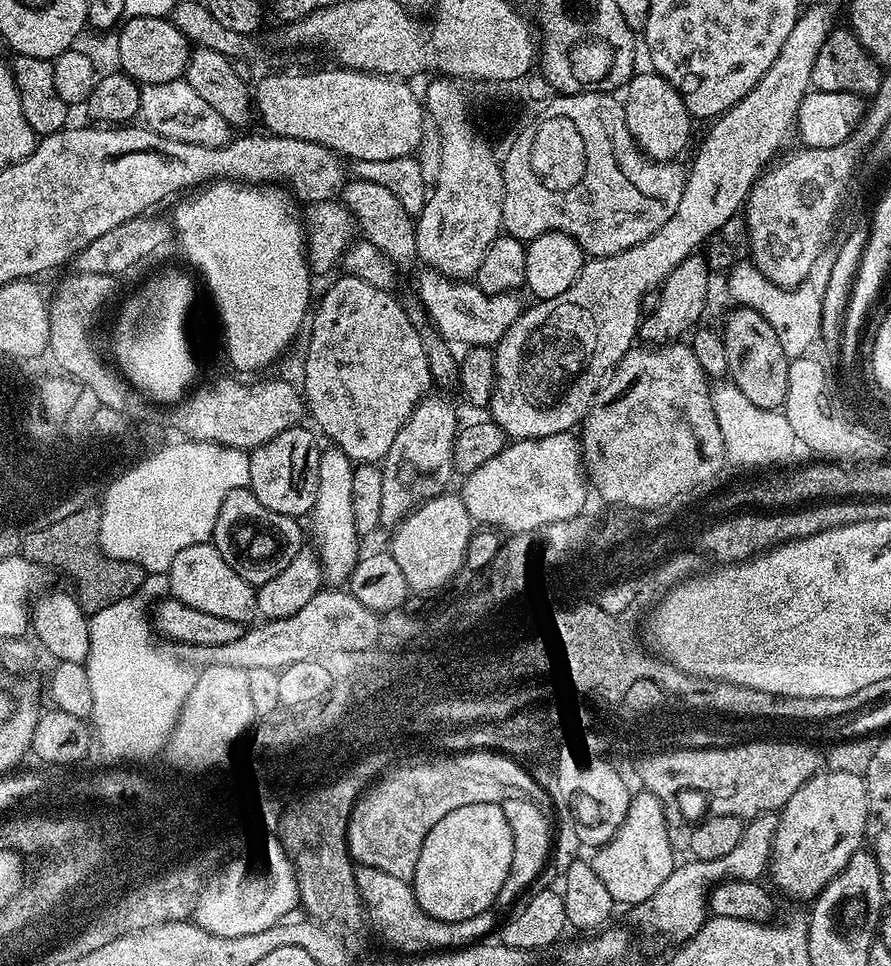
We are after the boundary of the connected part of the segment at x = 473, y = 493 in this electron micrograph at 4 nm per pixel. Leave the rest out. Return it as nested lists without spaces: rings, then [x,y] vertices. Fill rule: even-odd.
[[[559,432],[553,436],[543,436],[537,440],[516,440],[509,443],[509,446],[501,447],[500,452],[494,457],[490,458],[490,462],[486,462],[482,466],[478,466],[473,472],[467,473],[463,477],[464,485],[458,489],[460,501],[466,506],[469,516],[477,525],[489,524],[492,528],[505,528],[508,534],[532,534],[537,530],[541,530],[548,524],[553,524],[559,520],[574,519],[576,516],[581,515],[585,511],[584,508],[584,488],[580,485],[580,472],[582,476],[582,448],[578,443],[577,437],[572,432]]]

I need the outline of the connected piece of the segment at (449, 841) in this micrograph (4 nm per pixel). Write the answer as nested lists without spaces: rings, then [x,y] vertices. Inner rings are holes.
[[[486,802],[462,804],[426,834],[410,885],[426,914],[446,922],[458,922],[496,904],[513,858],[514,838],[508,812]]]

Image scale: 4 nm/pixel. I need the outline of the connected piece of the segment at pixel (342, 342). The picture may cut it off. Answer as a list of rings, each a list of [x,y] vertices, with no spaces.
[[[341,275],[341,280],[336,280],[328,288],[328,293],[320,300],[320,305],[315,305],[310,322],[312,332],[310,344],[304,362],[304,372],[300,386],[305,403],[309,410],[309,417],[326,437],[330,432],[330,416],[318,416],[324,408],[326,414],[330,414],[330,382],[333,377],[348,377],[352,390],[356,392],[360,406],[372,408],[372,416],[368,418],[368,424],[362,434],[366,434],[366,440],[354,440],[348,438],[346,442],[339,442],[335,447],[347,454],[355,463],[377,463],[390,449],[390,442],[402,430],[402,426],[410,418],[410,414],[416,405],[424,399],[429,391],[428,384],[433,383],[431,373],[428,372],[427,356],[423,350],[423,338],[421,333],[412,325],[410,317],[404,313],[404,308],[391,295],[391,291],[370,286],[357,276]]]

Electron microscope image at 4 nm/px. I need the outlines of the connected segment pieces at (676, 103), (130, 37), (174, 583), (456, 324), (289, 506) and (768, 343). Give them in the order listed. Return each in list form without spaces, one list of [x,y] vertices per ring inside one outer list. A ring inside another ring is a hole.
[[[651,70],[641,72],[634,74],[626,88],[628,96],[624,106],[624,126],[636,139],[639,149],[648,148],[656,154],[662,151],[661,159],[668,162],[685,148],[694,120],[686,110],[684,97],[668,80]]]
[[[133,16],[123,21],[119,32],[116,52],[120,55],[119,67],[125,76],[145,85],[178,80],[187,73],[190,41],[171,19],[163,16]]]
[[[215,543],[186,546],[168,565],[168,588],[171,599],[180,600],[194,610],[206,614],[218,614],[218,618],[247,621],[248,615],[254,612],[254,588],[241,576],[234,574],[230,566],[216,549]]]
[[[424,270],[416,280],[416,292],[432,319],[431,327],[453,345],[495,346],[520,317],[522,303],[519,295],[503,292],[497,296],[486,294],[472,282],[449,282],[435,271]]]
[[[311,431],[288,432],[267,447],[258,445],[248,452],[248,488],[266,510],[283,516],[305,517],[312,511],[316,497],[316,482],[319,475],[320,452],[312,439]]]
[[[748,307],[733,308],[724,324],[724,330],[722,329],[731,383],[735,384],[738,390],[742,390],[742,394],[746,394],[746,398],[750,398],[754,406],[779,409],[786,398],[790,360],[783,353],[773,327],[766,322],[762,314]]]

